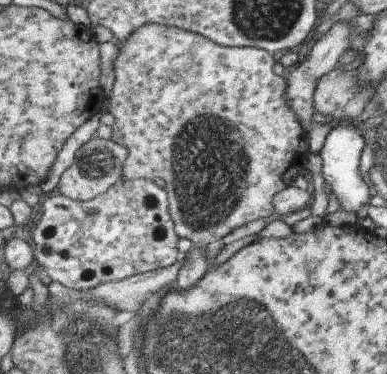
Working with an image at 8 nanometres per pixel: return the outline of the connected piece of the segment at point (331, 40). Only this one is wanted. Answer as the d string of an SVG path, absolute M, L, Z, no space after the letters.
M351 21L333 26L329 33L312 48L310 55L301 64L297 64L297 68L287 78L286 99L291 108L299 115L307 134L315 127L317 112L314 100L321 79L333 72L340 64L339 60L351 46L351 35Z

